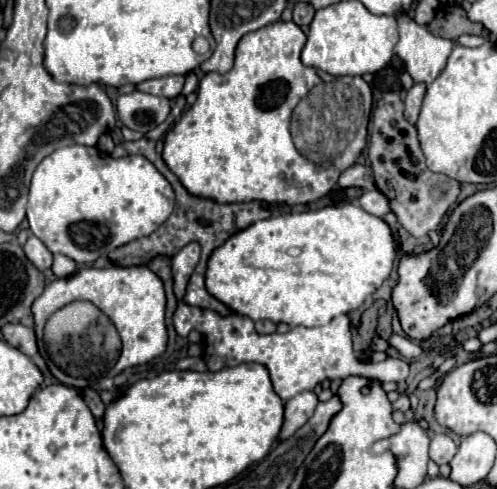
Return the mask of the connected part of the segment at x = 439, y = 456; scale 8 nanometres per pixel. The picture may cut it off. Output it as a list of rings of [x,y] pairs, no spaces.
[[[438,433],[438,435],[432,435],[432,441],[430,441],[430,459],[438,465],[442,463],[450,463],[452,457],[456,455],[458,447],[456,443],[444,435],[444,433]]]

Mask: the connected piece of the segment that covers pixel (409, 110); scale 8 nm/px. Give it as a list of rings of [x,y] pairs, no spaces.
[[[416,83],[416,85],[408,91],[408,95],[406,95],[404,115],[406,115],[406,119],[408,119],[410,123],[416,123],[416,119],[418,119],[424,93],[426,93],[426,85],[424,85],[424,83]]]

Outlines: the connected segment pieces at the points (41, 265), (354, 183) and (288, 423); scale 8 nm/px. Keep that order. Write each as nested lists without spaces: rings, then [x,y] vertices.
[[[34,235],[28,237],[28,241],[24,243],[24,253],[26,253],[26,257],[28,257],[40,271],[50,269],[50,265],[52,265],[52,253],[46,249],[46,245],[44,245],[38,237],[34,237]]]
[[[352,165],[340,175],[340,187],[360,187],[360,189],[376,189],[372,169],[366,165]]]
[[[310,391],[292,397],[284,405],[284,423],[282,423],[282,431],[280,431],[278,439],[286,441],[288,437],[292,437],[312,417],[316,405],[318,405],[318,399]]]

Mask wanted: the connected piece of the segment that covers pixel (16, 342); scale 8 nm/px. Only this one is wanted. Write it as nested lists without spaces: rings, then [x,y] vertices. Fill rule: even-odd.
[[[4,325],[4,327],[2,327],[2,335],[4,335],[4,339],[6,339],[12,347],[20,349],[24,355],[34,357],[34,355],[38,353],[34,329],[24,327],[24,325]]]

